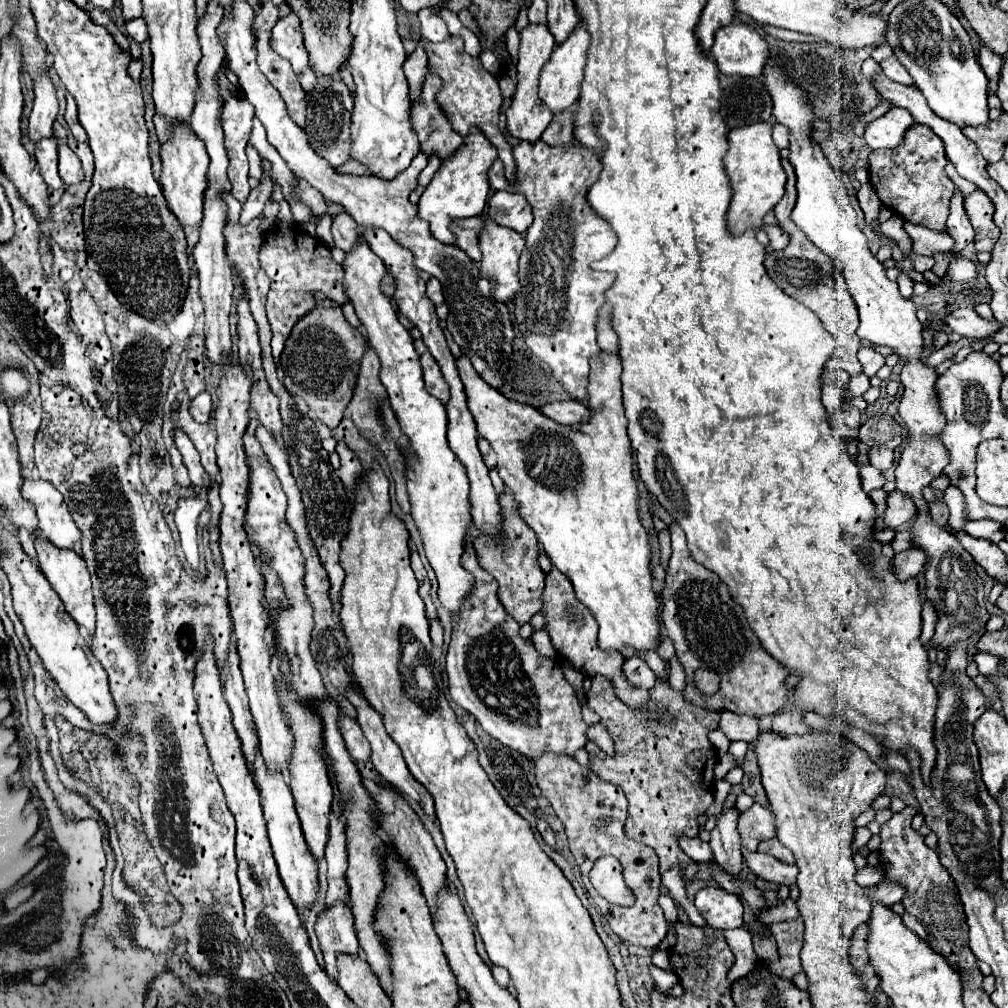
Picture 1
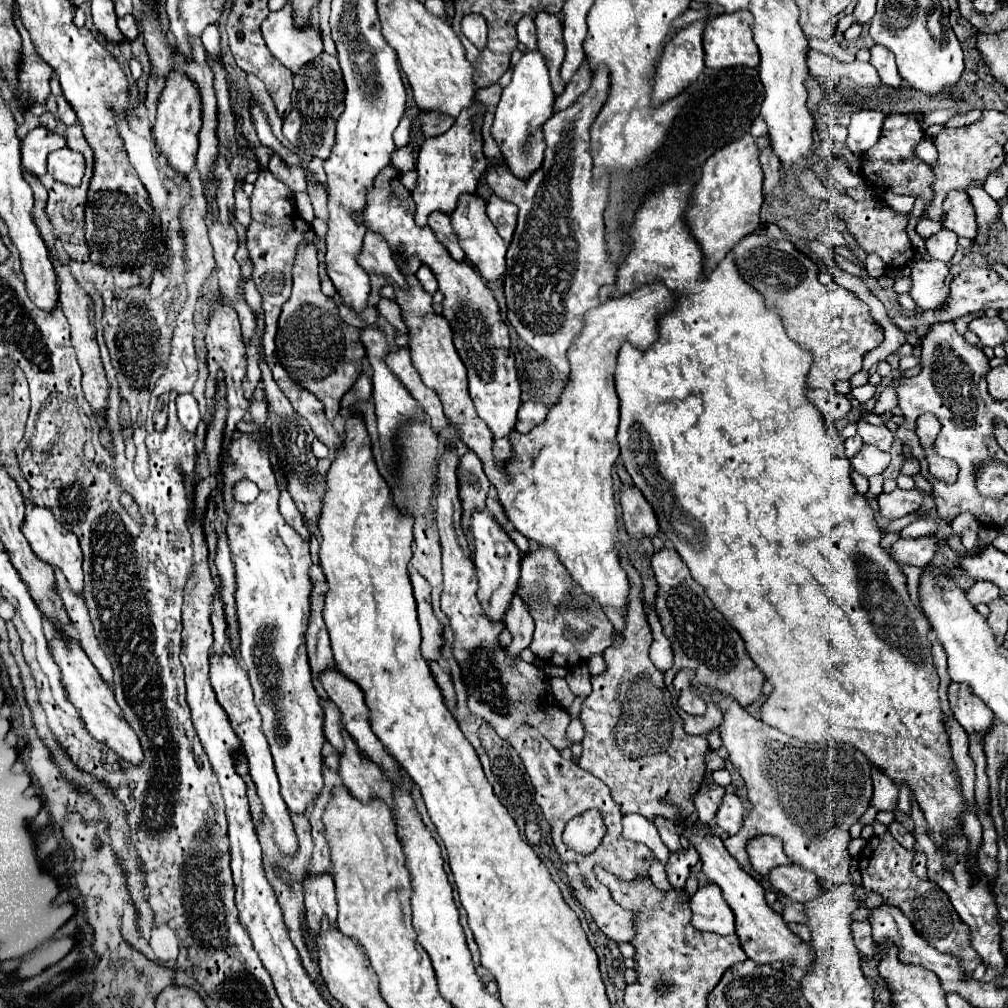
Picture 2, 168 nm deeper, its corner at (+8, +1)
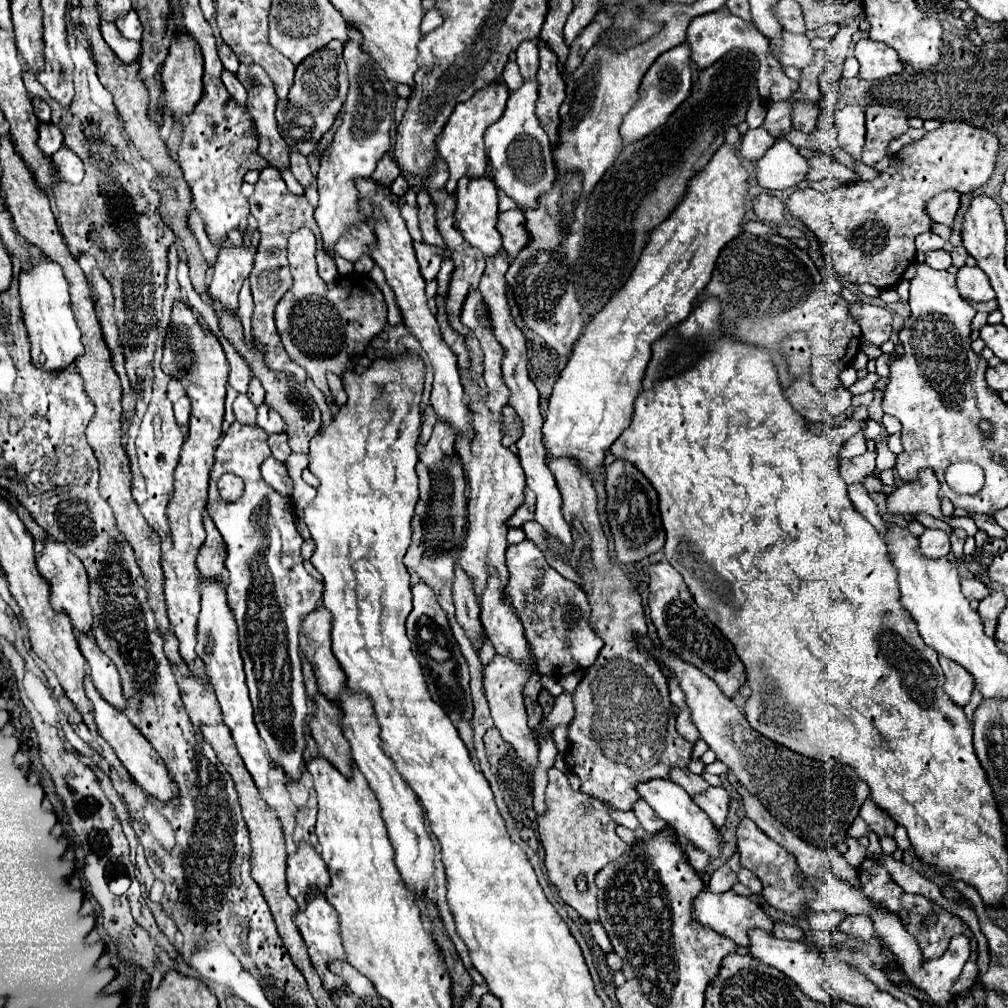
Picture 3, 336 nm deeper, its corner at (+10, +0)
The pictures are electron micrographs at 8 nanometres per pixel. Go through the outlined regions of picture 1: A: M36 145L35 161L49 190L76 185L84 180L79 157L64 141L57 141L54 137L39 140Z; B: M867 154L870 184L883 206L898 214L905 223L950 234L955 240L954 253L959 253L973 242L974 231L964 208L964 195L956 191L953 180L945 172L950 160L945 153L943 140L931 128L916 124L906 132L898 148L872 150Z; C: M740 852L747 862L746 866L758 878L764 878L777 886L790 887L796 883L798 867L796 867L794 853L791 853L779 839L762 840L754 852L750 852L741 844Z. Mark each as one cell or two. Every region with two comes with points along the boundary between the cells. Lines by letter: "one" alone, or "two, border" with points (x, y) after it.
A: two, border (58, 141), (57, 170), (58, 176), (65, 185)
B: two, border (955, 190), (947, 199), (946, 227), (948, 232)
C: two, border (757, 850), (770, 853), (785, 863), (795, 865)

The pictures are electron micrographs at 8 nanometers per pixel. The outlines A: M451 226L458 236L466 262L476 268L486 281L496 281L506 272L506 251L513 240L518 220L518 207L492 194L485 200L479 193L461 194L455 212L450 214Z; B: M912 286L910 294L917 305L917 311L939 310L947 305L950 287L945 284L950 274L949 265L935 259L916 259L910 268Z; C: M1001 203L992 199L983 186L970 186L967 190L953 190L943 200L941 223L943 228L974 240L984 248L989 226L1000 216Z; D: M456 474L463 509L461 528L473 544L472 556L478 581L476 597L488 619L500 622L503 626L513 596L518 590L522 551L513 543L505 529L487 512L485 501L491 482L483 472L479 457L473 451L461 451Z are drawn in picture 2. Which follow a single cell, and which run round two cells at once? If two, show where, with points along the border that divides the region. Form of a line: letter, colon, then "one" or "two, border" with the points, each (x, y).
A: two, border (488, 200), (485, 212), (498, 234), (507, 244)
B: one
C: two, border (966, 190), (975, 213), (977, 225), (975, 239)
D: two, border (486, 511), (477, 510), (470, 517), (469, 532), (471, 540)

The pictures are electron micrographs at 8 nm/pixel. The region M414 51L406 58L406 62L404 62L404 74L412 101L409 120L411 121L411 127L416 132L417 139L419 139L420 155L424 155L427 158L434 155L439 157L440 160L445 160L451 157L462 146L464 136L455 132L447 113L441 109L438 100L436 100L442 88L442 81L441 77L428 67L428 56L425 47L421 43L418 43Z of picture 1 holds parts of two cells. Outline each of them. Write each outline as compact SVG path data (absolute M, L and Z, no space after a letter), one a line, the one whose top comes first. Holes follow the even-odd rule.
M418 43L414 51L404 62L404 74L407 79L412 102L420 98L421 85L423 85L428 67L428 56L425 47Z
M427 67L427 73L425 73L424 82L423 85L421 85L420 98L411 103L409 120L411 121L411 127L413 127L414 132L416 132L417 139L419 139L420 155L424 155L427 158L434 155L439 157L440 160L445 160L451 157L453 153L462 146L464 136L455 132L447 113L441 109L438 100L436 100L441 88L441 77L438 76L433 69Z

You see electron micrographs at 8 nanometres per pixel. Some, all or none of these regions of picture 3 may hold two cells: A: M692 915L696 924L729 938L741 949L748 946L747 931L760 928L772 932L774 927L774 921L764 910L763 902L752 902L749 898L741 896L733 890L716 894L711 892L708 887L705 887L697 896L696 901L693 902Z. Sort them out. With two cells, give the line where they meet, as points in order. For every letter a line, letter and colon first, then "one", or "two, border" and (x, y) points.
A: one

